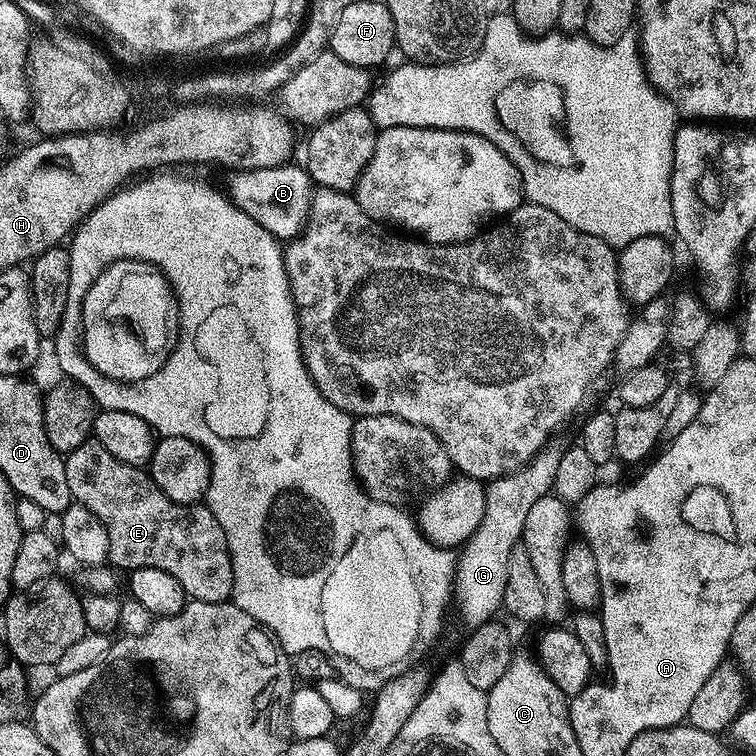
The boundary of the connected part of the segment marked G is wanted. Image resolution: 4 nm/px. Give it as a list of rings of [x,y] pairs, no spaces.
[[[545,450],[535,457],[528,465],[520,468],[517,472],[502,475],[499,479],[491,481],[486,491],[486,514],[482,518],[482,526],[474,530],[474,534],[463,548],[459,551],[456,576],[455,576],[455,599],[460,602],[461,612],[468,618],[469,625],[484,624],[493,619],[504,607],[504,595],[506,594],[506,578],[508,577],[508,563],[512,557],[512,551],[518,547],[523,538],[523,527],[530,510],[537,510],[539,500],[544,495],[552,492],[554,473],[558,471],[560,452]]]

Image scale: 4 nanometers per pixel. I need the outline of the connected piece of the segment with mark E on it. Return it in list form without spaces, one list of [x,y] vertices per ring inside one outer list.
[[[94,438],[82,442],[78,450],[67,453],[64,456],[64,465],[66,482],[70,482],[73,501],[90,510],[105,527],[109,539],[107,559],[109,565],[113,564],[116,568],[124,568],[123,570],[133,568],[166,570],[166,574],[170,574],[182,585],[185,594],[198,602],[222,604],[232,600],[234,570],[226,534],[222,526],[218,526],[218,518],[214,518],[208,507],[170,502],[170,498],[166,498],[166,494],[158,490],[151,475],[143,467],[114,458],[114,454],[110,454],[110,450],[106,450],[106,446],[102,446]]]

